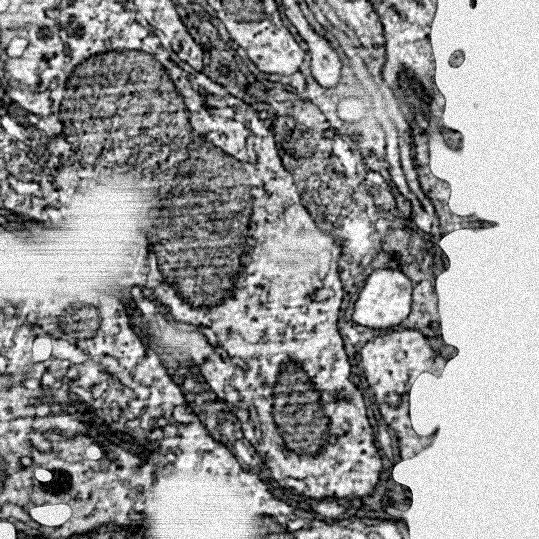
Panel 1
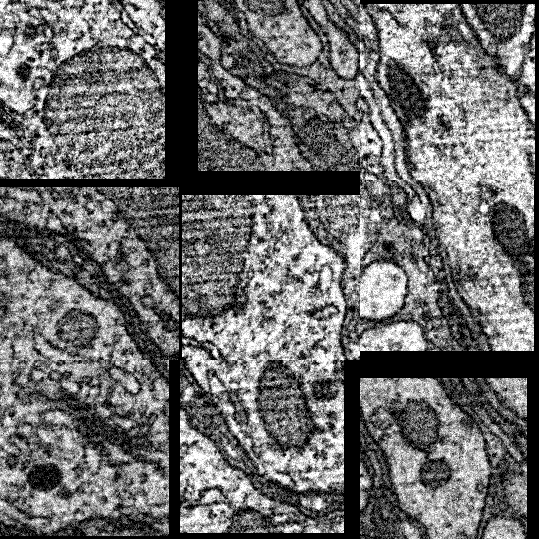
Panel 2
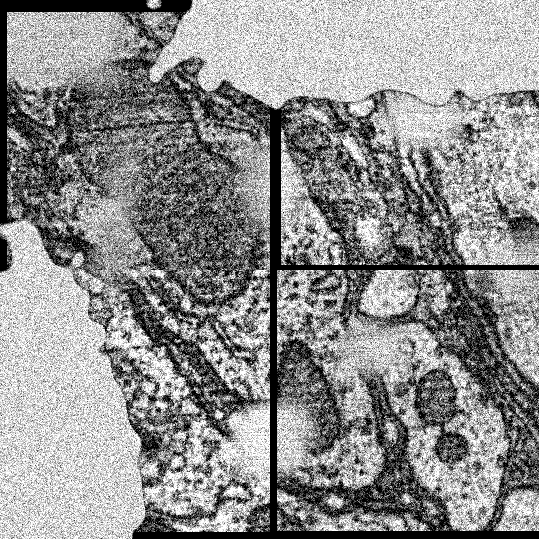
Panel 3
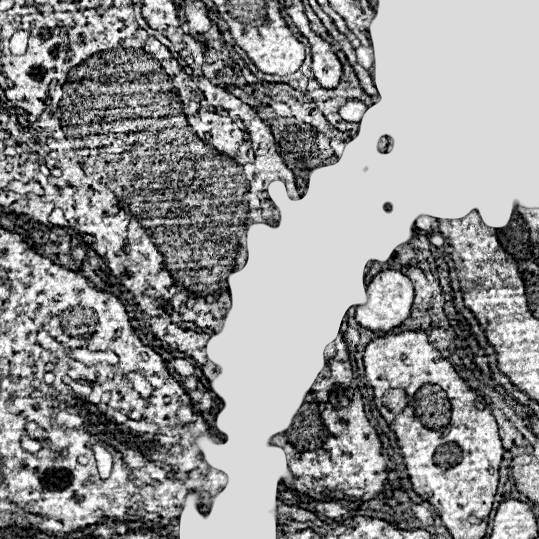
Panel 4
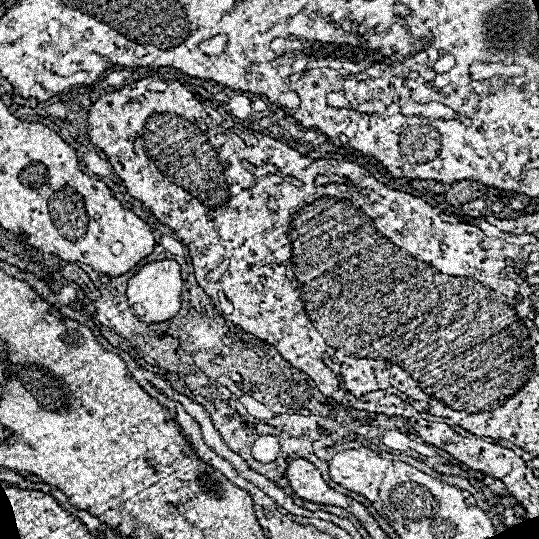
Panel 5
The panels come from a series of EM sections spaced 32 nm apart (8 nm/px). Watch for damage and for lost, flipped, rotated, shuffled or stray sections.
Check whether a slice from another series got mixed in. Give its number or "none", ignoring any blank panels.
none

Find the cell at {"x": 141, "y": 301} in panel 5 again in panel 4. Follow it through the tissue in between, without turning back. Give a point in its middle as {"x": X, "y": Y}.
{"x": 388, "y": 301}

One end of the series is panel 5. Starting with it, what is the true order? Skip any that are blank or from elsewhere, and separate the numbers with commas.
5, 3, 1, 2, 4

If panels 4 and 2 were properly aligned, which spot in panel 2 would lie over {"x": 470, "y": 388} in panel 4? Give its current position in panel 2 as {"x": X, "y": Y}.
{"x": 458, "y": 406}

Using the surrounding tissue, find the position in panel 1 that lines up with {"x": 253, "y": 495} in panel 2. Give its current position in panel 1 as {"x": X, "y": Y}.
{"x": 269, "y": 501}

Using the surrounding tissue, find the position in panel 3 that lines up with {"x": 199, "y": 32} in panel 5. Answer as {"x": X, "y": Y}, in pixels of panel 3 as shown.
{"x": 242, "y": 507}

